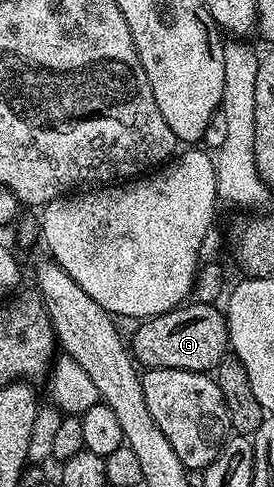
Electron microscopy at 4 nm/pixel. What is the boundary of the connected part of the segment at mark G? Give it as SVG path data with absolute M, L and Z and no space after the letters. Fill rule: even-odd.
M185 302L172 311L155 315L153 319L145 319L140 327L130 335L130 350L139 366L144 369L161 367L162 369L186 369L187 371L211 372L222 361L222 357L229 354L228 321L223 310L211 303Z

